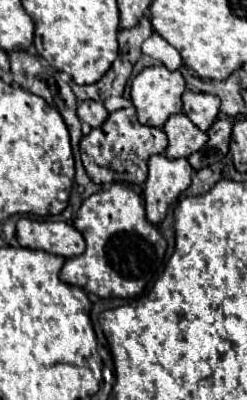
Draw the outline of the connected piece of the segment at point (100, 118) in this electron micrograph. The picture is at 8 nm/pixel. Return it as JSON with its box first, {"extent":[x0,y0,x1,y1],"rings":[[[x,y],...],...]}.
{"extent":[77,101,109,127],"rings":[[[81,101],[77,107],[77,115],[83,123],[89,123],[91,127],[101,127],[109,111],[103,107],[101,101]]]}

